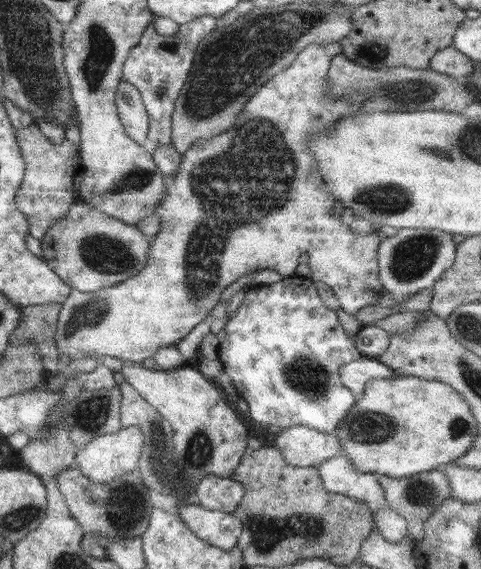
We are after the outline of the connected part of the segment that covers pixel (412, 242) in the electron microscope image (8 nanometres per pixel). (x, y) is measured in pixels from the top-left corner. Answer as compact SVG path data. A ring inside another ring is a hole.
M402 228L393 237L387 237L380 242L378 248L379 282L382 288L390 294L390 298L403 302L423 288L431 288L435 281L455 263L458 245L453 241L453 234L439 229Z

